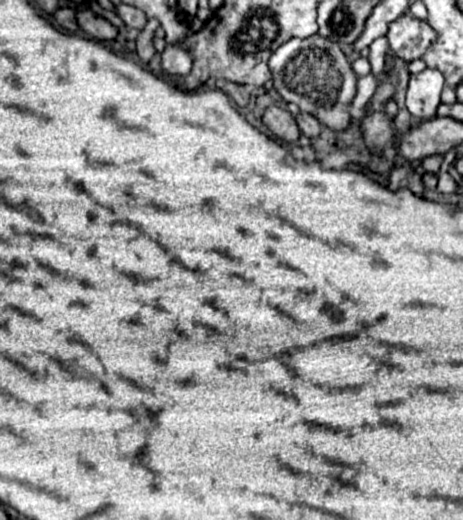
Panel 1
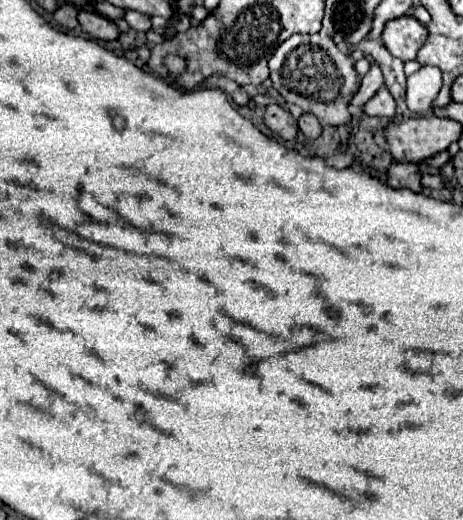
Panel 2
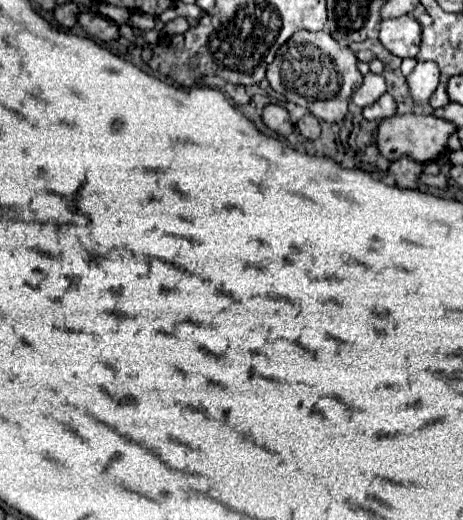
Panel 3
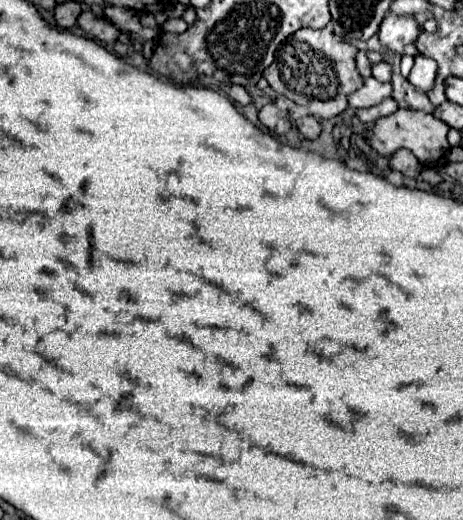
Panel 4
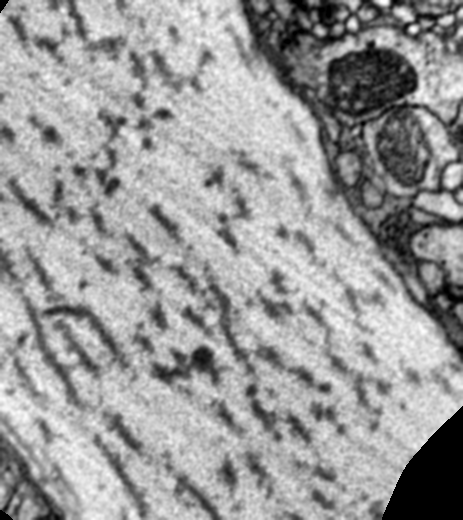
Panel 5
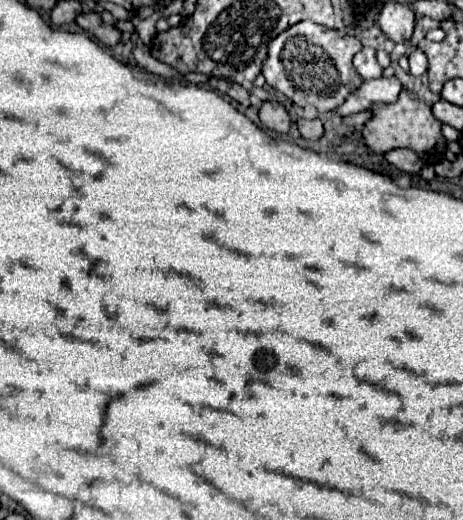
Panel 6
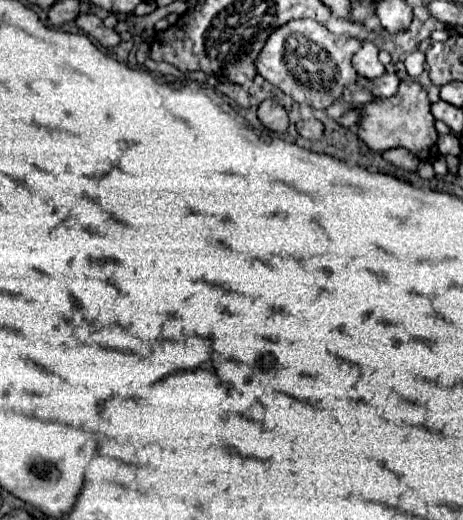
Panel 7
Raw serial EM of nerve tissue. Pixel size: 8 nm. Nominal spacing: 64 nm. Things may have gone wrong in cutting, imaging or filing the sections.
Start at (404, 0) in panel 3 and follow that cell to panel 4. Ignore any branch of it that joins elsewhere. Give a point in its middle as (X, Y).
(406, 5)

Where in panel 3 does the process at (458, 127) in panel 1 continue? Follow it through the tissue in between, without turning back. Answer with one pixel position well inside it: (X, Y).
(425, 139)

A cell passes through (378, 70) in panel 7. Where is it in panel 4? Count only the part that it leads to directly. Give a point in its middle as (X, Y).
(364, 65)

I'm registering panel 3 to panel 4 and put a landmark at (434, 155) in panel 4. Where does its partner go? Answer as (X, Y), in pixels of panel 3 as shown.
(434, 155)

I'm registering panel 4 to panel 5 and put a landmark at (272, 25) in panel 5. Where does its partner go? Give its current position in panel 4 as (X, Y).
(131, 44)

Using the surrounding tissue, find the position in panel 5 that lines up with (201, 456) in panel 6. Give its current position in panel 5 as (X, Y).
(94, 403)

